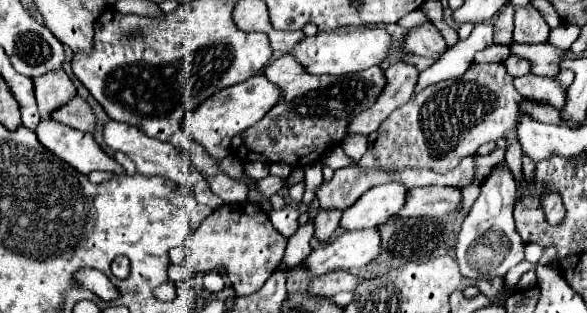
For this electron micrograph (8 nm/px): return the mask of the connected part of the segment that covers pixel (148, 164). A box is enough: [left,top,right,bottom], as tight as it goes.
[103,121,223,209]

